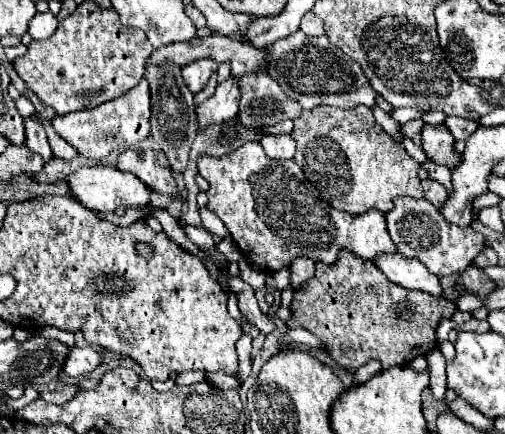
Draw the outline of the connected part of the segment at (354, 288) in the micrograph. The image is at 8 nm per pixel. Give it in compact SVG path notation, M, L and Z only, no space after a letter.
M342 251L336 265L316 263L316 275L294 291L290 311L292 317L284 323L286 327L304 327L314 333L326 353L344 371L354 373L372 359L380 361L382 369L388 369L408 365L418 355L428 355L436 347L438 323L450 319L456 305L446 297L404 289L384 279L384 273L372 261Z

